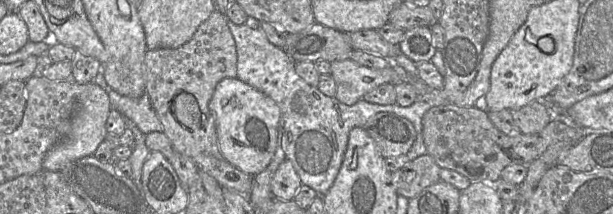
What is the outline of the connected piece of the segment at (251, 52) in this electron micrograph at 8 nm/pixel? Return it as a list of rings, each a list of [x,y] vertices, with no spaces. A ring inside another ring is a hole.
[[[227,19],[227,26],[235,40],[237,52],[237,77],[246,84],[259,90],[274,100],[281,110],[281,121],[279,125],[279,135],[282,138],[282,148],[286,159],[291,161],[298,173],[302,184],[314,189],[318,196],[324,196],[333,185],[343,162],[344,154],[348,145],[350,131],[355,127],[362,127],[374,115],[380,112],[394,113],[409,120],[416,131],[416,138],[413,146],[409,150],[409,159],[416,159],[427,154],[423,141],[423,116],[432,108],[425,101],[416,101],[410,107],[402,107],[398,104],[379,105],[369,103],[363,99],[354,105],[348,106],[341,103],[335,97],[324,95],[318,88],[306,83],[295,70],[295,61],[282,49],[274,46],[268,41],[263,30],[252,29],[246,24],[237,25]]]

